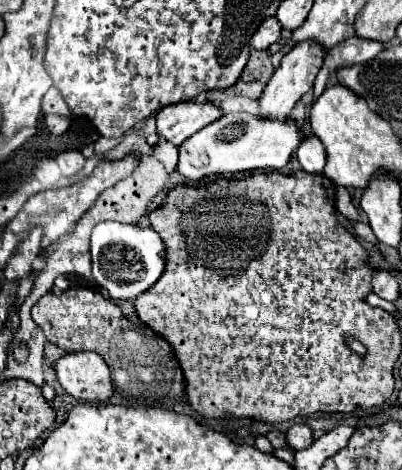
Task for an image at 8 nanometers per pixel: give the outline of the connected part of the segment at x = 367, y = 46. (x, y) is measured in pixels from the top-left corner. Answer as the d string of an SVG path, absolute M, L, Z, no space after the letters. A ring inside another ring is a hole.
M354 36L350 40L344 40L342 44L338 44L336 48L328 50L330 54L324 60L322 70L316 76L316 84L314 84L314 96L320 96L320 92L324 92L326 82L328 82L328 74L334 68L340 68L342 64L350 66L350 64L360 64L360 62L368 62L372 58L376 58L382 50L386 48L384 42L378 40L366 40L360 36Z

